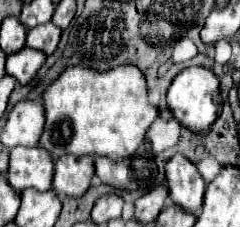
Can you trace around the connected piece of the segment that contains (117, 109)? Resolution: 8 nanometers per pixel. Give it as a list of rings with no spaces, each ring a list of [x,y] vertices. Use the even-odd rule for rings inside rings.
[[[125,63],[109,71],[95,71],[89,67],[67,67],[43,93],[45,103],[45,135],[41,135],[41,147],[45,147],[53,159],[61,155],[105,155],[111,159],[125,159],[135,155],[145,143],[147,129],[159,117],[159,109],[149,103],[147,79],[137,65]]]

